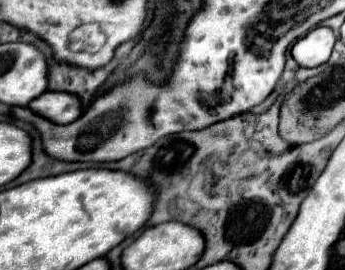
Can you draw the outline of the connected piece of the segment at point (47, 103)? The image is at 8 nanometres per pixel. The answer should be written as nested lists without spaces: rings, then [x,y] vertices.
[[[45,91],[27,107],[31,111],[37,111],[37,115],[45,115],[45,119],[61,125],[71,123],[81,115],[81,101],[75,95],[57,91]]]

